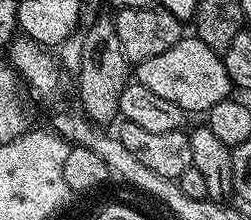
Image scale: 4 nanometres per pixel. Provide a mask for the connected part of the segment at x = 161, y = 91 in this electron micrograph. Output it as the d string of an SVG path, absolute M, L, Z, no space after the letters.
M196 36L182 37L167 52L138 63L135 68L135 80L155 96L179 105L189 114L208 113L220 100L230 97L233 90L220 53Z

